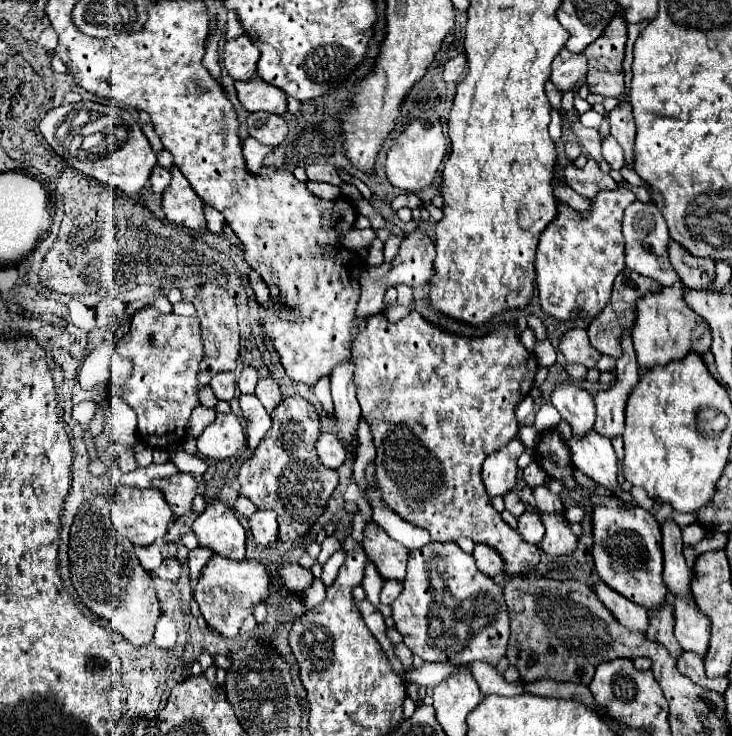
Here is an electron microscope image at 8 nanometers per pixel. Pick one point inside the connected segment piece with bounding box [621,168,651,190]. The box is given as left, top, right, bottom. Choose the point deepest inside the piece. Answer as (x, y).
(631, 176)

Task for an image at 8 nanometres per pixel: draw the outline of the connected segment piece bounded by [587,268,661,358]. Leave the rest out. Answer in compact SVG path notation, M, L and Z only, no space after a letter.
M623 268L623 272L619 272L619 276L615 278L615 290L611 294L609 304L603 308L603 312L599 316L595 316L587 328L589 332L589 340L591 346L595 350L599 350L601 354L619 358L623 354L621 348L621 336L627 330L633 330L633 324L637 320L637 300L649 292L659 292L661 284L657 280L651 280L649 276L639 276L637 272L631 272L629 268Z

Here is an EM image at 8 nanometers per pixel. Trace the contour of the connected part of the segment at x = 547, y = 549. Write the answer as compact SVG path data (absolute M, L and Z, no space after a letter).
M543 514L545 524L545 538L541 542L543 552L549 558L561 558L571 556L577 548L577 536L569 530L569 524L563 514Z

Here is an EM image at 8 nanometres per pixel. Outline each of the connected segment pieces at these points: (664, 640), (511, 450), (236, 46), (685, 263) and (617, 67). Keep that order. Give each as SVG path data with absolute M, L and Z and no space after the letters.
M665 602L663 608L659 610L647 610L649 612L649 628L645 632L647 638L657 640L659 644L663 644L673 658L681 656L681 648L673 636L673 628L675 628L675 618L673 618L673 608L671 602Z
M513 438L507 446L487 456L483 462L483 484L487 494L505 496L515 488L517 478L517 458L525 452L525 444L519 438Z
M241 34L239 38L225 42L223 64L227 72L233 76L233 80L249 80L257 70L257 60L259 48L251 44L251 38L247 34Z
M669 242L669 258L683 284L693 290L709 290L715 282L715 262L711 258L691 256L683 246Z
M615 16L605 34L583 52L589 60L587 86L591 94L601 94L603 98L625 96L625 42L627 24L621 16Z

